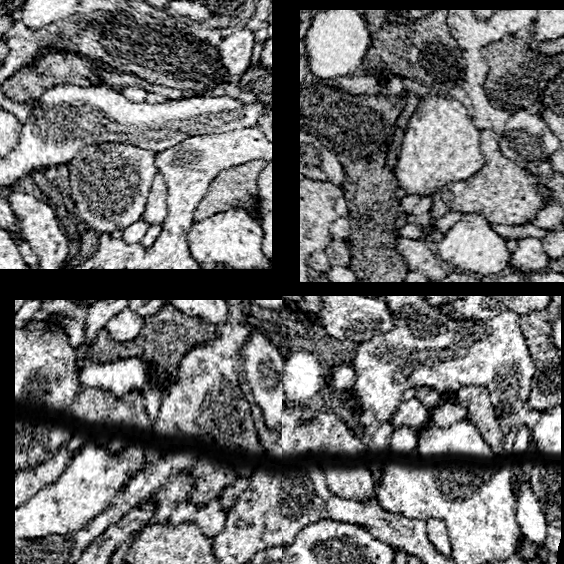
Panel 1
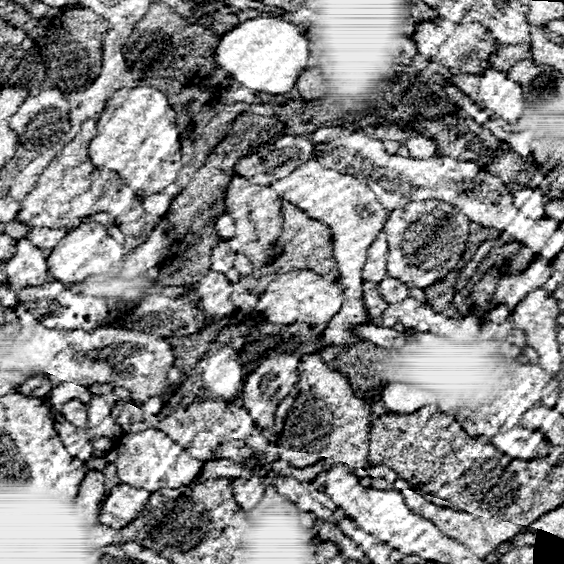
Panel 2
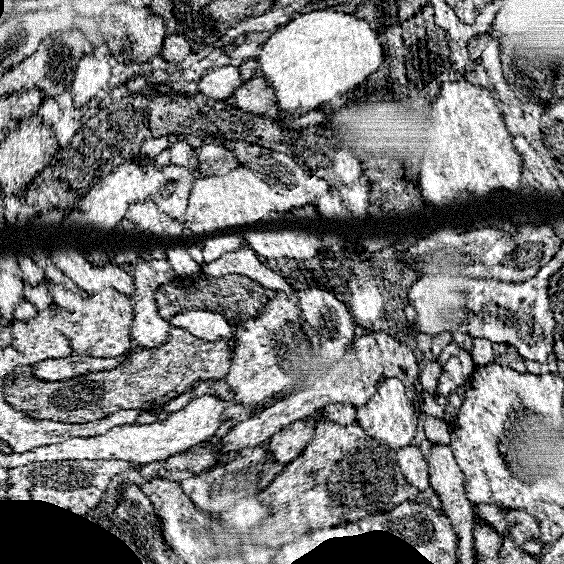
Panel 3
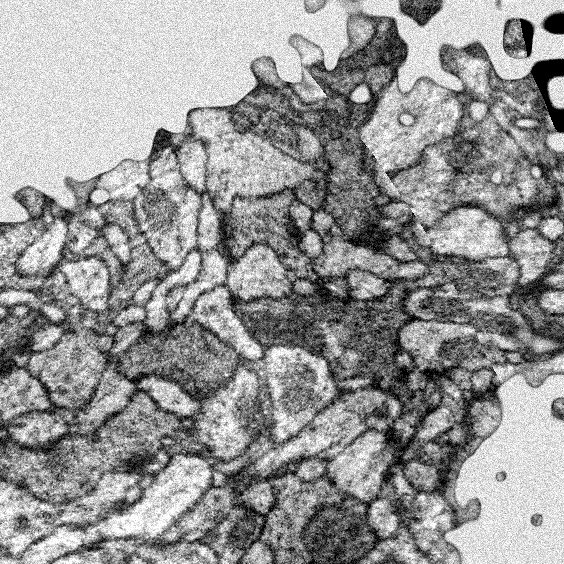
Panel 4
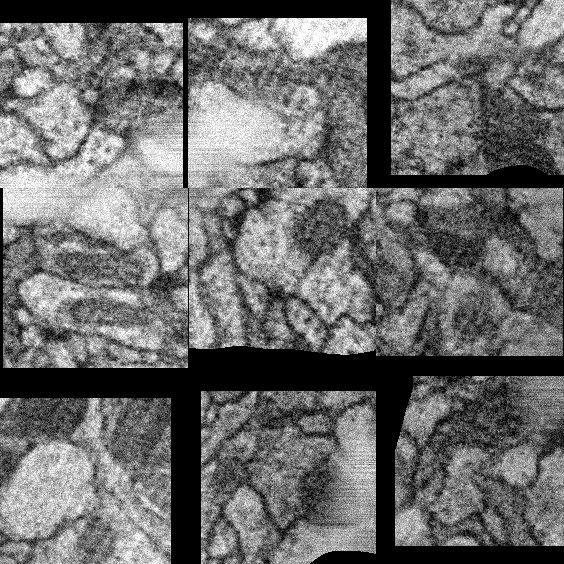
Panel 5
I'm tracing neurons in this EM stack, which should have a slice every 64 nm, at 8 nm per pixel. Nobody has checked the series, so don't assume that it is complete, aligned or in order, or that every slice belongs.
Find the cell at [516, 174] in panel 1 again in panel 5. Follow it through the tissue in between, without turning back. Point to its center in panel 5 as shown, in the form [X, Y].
[104, 551]

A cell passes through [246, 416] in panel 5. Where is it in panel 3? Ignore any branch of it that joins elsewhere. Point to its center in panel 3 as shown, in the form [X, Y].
[183, 465]

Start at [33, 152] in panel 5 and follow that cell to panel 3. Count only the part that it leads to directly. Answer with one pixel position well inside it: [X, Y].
[0, 365]

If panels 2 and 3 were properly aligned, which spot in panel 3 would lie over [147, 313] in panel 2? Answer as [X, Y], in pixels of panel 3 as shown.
[438, 249]

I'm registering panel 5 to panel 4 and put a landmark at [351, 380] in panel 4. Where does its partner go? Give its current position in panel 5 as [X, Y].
[523, 313]

